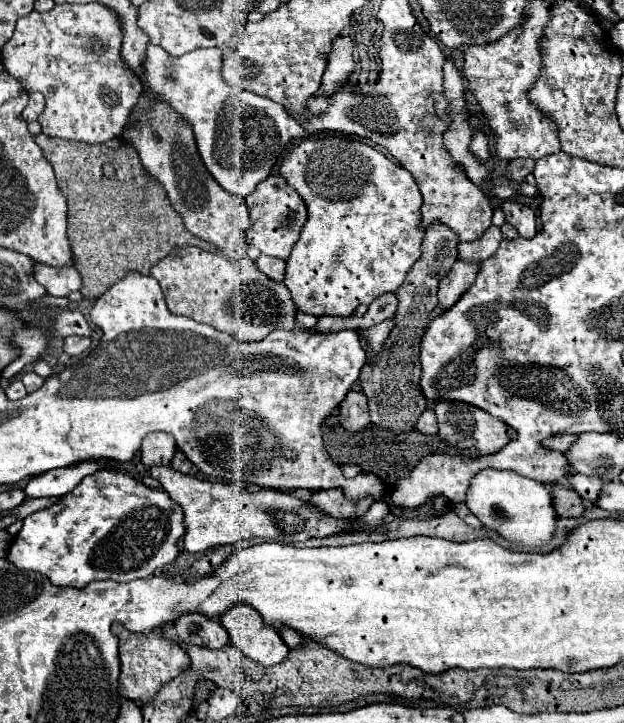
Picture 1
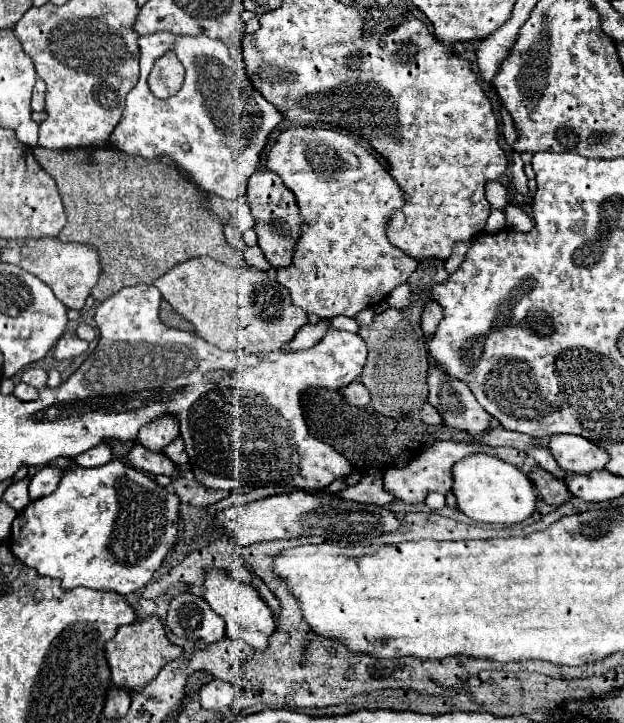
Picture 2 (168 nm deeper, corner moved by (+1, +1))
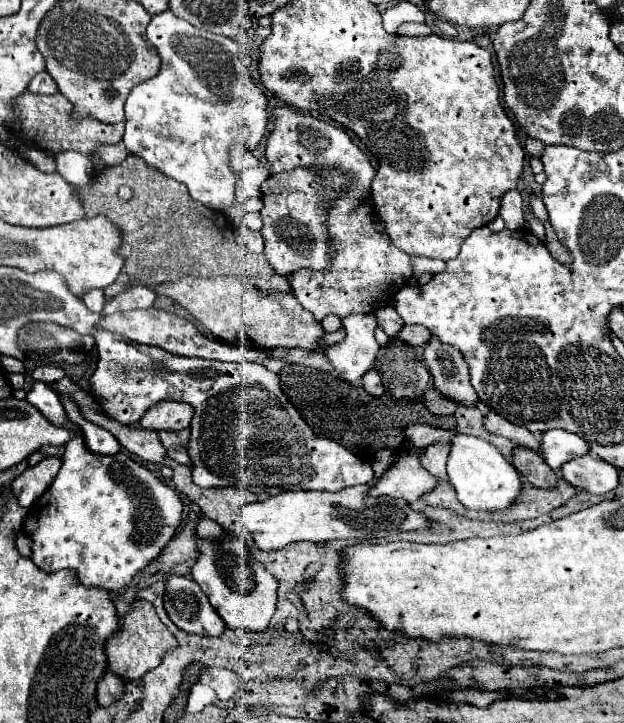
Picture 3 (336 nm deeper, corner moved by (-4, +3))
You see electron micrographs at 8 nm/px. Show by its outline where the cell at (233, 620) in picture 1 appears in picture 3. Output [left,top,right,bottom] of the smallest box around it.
[190,534,278,632]

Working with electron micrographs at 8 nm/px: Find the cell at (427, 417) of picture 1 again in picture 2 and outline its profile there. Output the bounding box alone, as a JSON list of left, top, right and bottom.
[419,404,441,426]

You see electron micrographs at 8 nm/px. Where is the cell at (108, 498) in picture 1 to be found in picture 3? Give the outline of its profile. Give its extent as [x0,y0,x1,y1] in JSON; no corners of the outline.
[24,382,182,592]

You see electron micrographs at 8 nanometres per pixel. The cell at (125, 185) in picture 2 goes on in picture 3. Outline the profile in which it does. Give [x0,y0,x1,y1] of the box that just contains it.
[80,156,290,292]

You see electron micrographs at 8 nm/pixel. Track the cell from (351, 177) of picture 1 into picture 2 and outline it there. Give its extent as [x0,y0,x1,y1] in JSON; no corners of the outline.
[267,126,417,318]

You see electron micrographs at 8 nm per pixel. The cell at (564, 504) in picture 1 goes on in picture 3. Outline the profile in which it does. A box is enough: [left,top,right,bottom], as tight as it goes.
[512,446,560,488]

